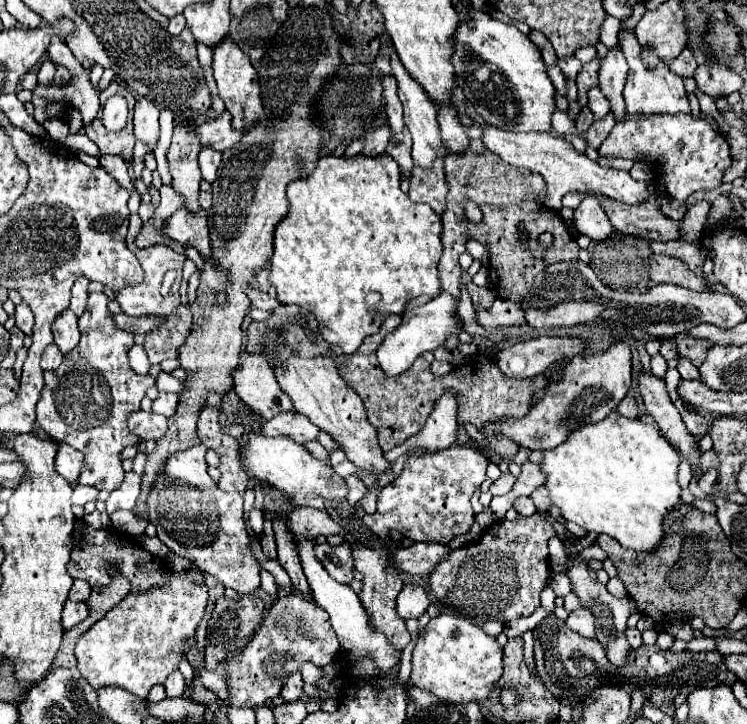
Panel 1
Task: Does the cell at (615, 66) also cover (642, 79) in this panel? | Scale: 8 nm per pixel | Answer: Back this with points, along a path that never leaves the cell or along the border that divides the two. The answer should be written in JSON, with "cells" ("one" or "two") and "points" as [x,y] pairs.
{"cells":"two","points":[[621,49],[622,54],[624,54],[624,56],[626,57],[629,66],[627,82],[623,91],[627,115]]}

